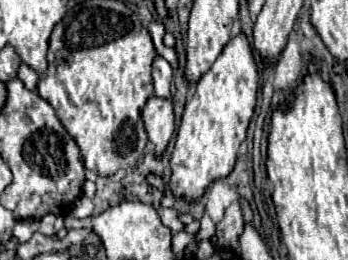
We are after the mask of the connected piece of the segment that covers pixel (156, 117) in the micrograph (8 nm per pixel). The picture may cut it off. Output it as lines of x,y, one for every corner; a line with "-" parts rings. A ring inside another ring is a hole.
151,95
141,111
143,121
145,121
145,129
149,133
149,141
155,143
155,153
161,155
175,131
175,123
173,123
173,103
171,99
161,99

